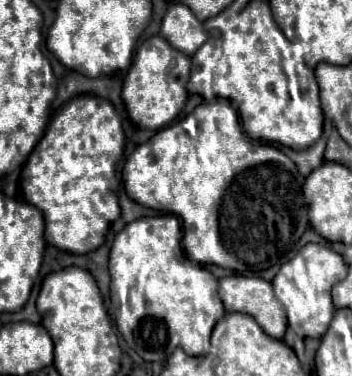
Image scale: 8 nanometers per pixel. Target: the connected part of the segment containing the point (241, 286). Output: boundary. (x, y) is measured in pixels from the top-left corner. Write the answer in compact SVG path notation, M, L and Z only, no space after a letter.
M243 275L223 277L223 279L219 279L219 297L225 305L225 311L229 311L229 313L233 313L233 311L247 313L261 325L261 329L269 337L283 339L283 335L287 331L287 315L285 315L283 305L277 301L269 281L265 281L261 277L243 277Z

